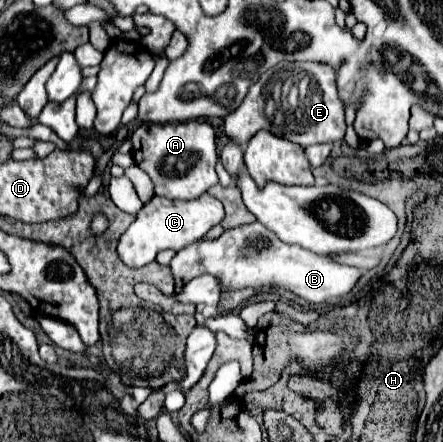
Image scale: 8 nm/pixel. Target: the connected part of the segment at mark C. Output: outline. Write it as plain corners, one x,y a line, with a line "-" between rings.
201,194
195,200
165,200
161,196
153,196
137,214
137,220
119,240
119,256
127,266
143,266
155,260
159,250
171,248
179,250
183,244
191,244
191,240
203,238
215,224
223,220
223,204
209,194

